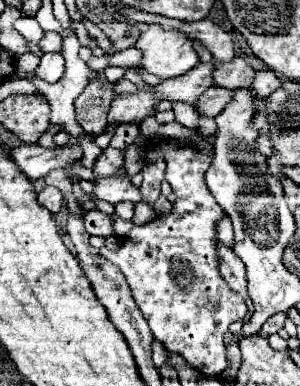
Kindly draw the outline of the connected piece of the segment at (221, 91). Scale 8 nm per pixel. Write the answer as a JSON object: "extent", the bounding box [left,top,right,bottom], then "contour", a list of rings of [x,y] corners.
{"extent":[194,86,236,116],"contour":[[[212,86],[212,88],[208,88],[208,92],[204,92],[204,96],[200,96],[200,100],[198,100],[198,104],[194,104],[194,108],[200,114],[216,116],[234,100],[234,94],[236,92],[232,92],[230,88]]]}

